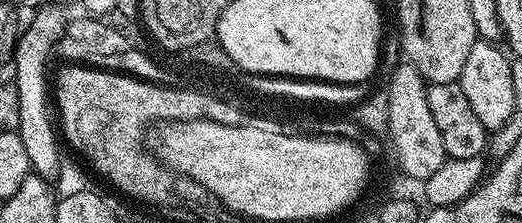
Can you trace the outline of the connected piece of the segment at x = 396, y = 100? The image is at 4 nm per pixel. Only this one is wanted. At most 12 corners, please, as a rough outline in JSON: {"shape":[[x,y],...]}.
{"shape":[[406,61],[392,75],[391,127],[402,174],[426,180],[448,160],[427,104]]}

